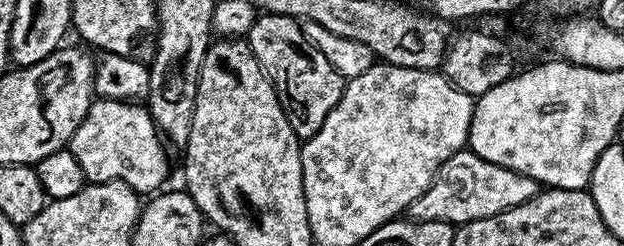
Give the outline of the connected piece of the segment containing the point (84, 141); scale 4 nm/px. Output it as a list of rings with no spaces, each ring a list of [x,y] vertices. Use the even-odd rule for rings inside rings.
[[[105,99],[91,101],[88,115],[84,115],[80,127],[76,127],[68,148],[76,155],[76,163],[80,163],[87,182],[123,181],[139,195],[153,194],[167,184],[166,172],[170,169],[167,146],[150,118],[150,110],[141,104]]]

